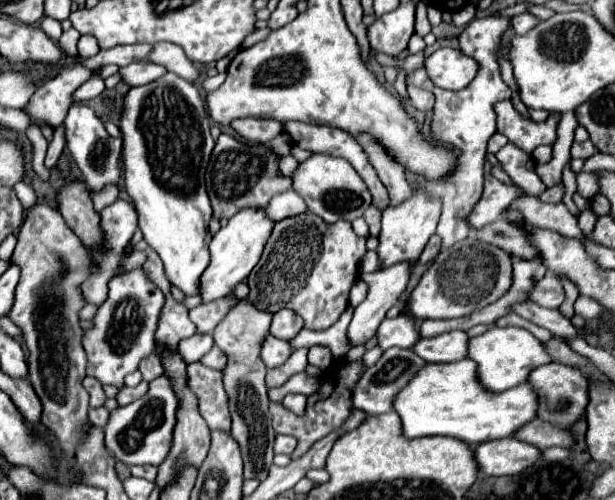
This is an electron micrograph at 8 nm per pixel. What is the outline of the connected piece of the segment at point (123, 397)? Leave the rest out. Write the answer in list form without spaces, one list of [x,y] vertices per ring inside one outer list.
[[[142,381],[136,387],[124,387],[124,389],[120,389],[120,393],[116,397],[118,399],[118,405],[128,405],[128,403],[140,399],[142,395],[146,395],[146,391],[148,391],[148,383],[146,381]]]

